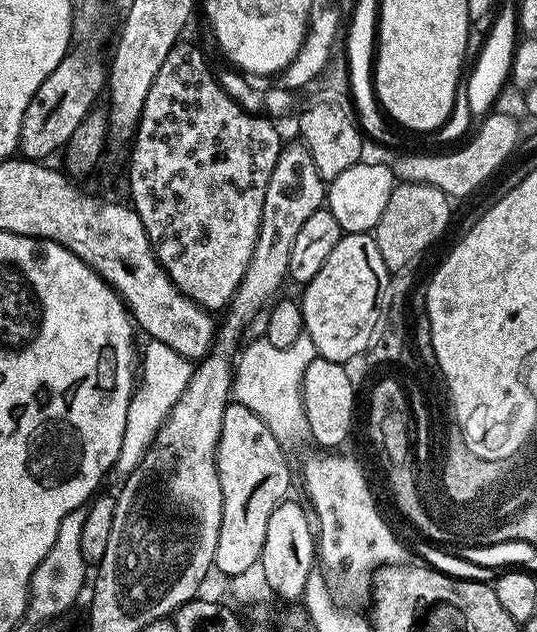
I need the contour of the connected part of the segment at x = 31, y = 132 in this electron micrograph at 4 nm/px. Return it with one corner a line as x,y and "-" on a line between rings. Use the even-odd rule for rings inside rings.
75,50
65,54
58,68
46,76
22,116
18,150
25,158
44,160
47,154
55,150
63,151
78,129
78,124
82,124
84,117
92,113
97,105
96,97
105,93
109,78
105,60
103,62
92,50

